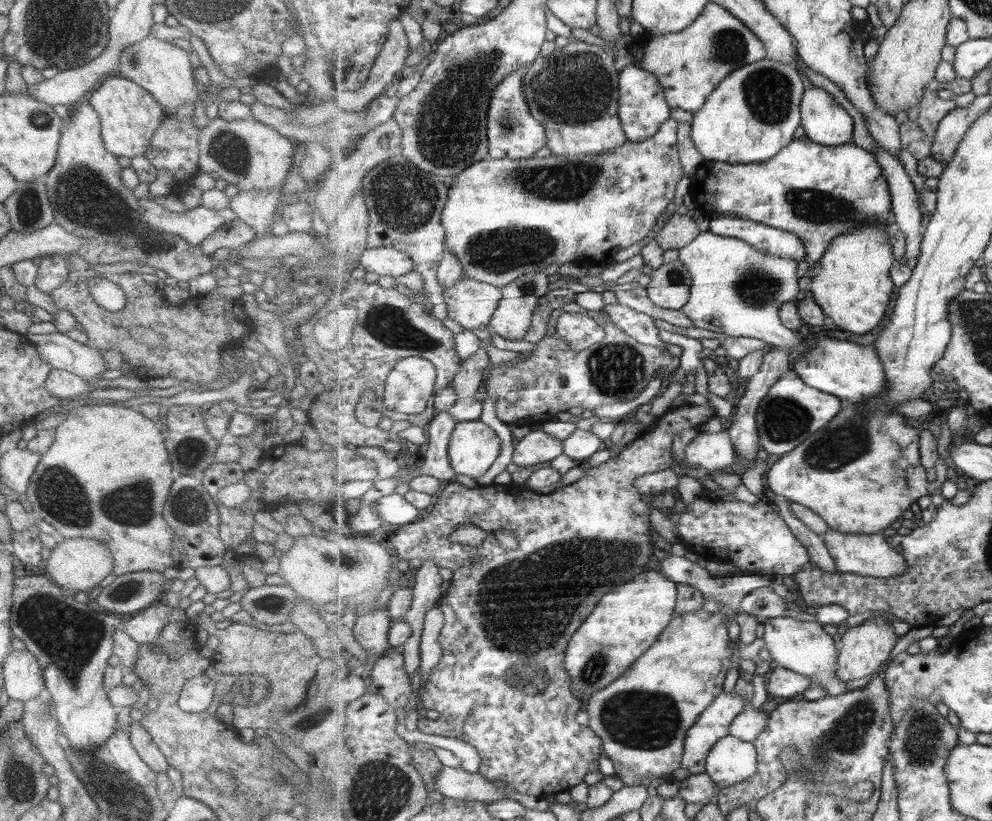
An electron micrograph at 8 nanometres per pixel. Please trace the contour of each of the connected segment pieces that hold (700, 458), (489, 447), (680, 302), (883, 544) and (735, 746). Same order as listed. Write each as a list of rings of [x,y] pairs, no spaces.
[[[728,430],[713,434],[699,431],[699,435],[695,437],[695,440],[689,446],[685,447],[685,460],[687,460],[687,465],[704,467],[711,474],[719,472],[741,472],[742,469],[739,455],[737,454],[737,450],[735,450]]]
[[[481,421],[458,422],[449,444],[449,459],[457,474],[467,475],[475,481],[493,466],[499,454],[501,454],[501,440],[493,432],[493,428],[489,428]]]
[[[676,259],[653,270],[647,286],[650,299],[661,308],[682,310],[690,301],[692,276],[689,269]]]
[[[830,528],[822,536],[840,572],[875,578],[895,578],[907,573],[905,556],[899,554],[899,551],[883,533],[845,534]]]
[[[731,734],[713,747],[706,760],[706,772],[721,789],[749,780],[757,771],[758,750],[755,743],[745,742]]]

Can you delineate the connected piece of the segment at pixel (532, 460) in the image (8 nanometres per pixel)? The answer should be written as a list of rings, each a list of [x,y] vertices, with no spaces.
[[[537,425],[516,445],[512,462],[519,468],[527,468],[555,461],[561,454],[564,454],[563,441],[547,435],[543,426]]]

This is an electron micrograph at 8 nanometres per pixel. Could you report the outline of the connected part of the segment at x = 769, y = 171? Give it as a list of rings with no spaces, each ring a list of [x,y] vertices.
[[[805,135],[795,139],[789,146],[782,148],[776,157],[765,162],[731,164],[705,159],[691,178],[689,190],[689,195],[698,208],[710,218],[735,216],[795,233],[805,245],[810,267],[821,260],[835,237],[850,233],[863,225],[885,225],[893,236],[890,183],[887,182],[878,158],[853,143],[825,146]]]

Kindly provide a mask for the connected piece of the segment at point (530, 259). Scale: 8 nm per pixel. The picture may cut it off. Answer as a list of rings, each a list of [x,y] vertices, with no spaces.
[[[670,118],[661,126],[660,131],[649,140],[643,142],[631,142],[620,146],[613,152],[603,154],[577,154],[575,156],[557,156],[551,154],[549,157],[537,158],[529,157],[519,160],[498,159],[489,156],[487,159],[476,162],[473,166],[466,168],[462,173],[453,176],[452,185],[449,188],[448,199],[443,209],[443,225],[446,230],[446,250],[452,252],[463,265],[464,274],[469,279],[495,285],[498,288],[521,278],[524,273],[538,275],[545,270],[549,264],[576,263],[581,258],[591,258],[594,260],[609,261],[609,256],[618,250],[629,248],[643,238],[649,236],[657,220],[662,217],[669,204],[675,200],[675,190],[679,180],[685,176],[683,165],[680,161],[678,149],[678,124],[679,122]]]

